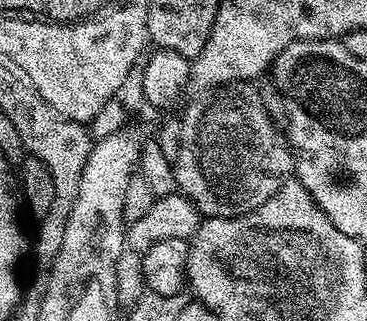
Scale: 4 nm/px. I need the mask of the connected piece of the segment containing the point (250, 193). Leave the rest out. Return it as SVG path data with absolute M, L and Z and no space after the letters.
M236 81L233 85L220 85L194 97L197 98L186 107L180 118L183 143L179 143L179 155L173 167L178 190L195 203L202 218L238 217L255 211L255 207L267 203L267 199L271 199L271 195L275 195L275 191L294 176L295 153L286 134L271 123L256 84Z

